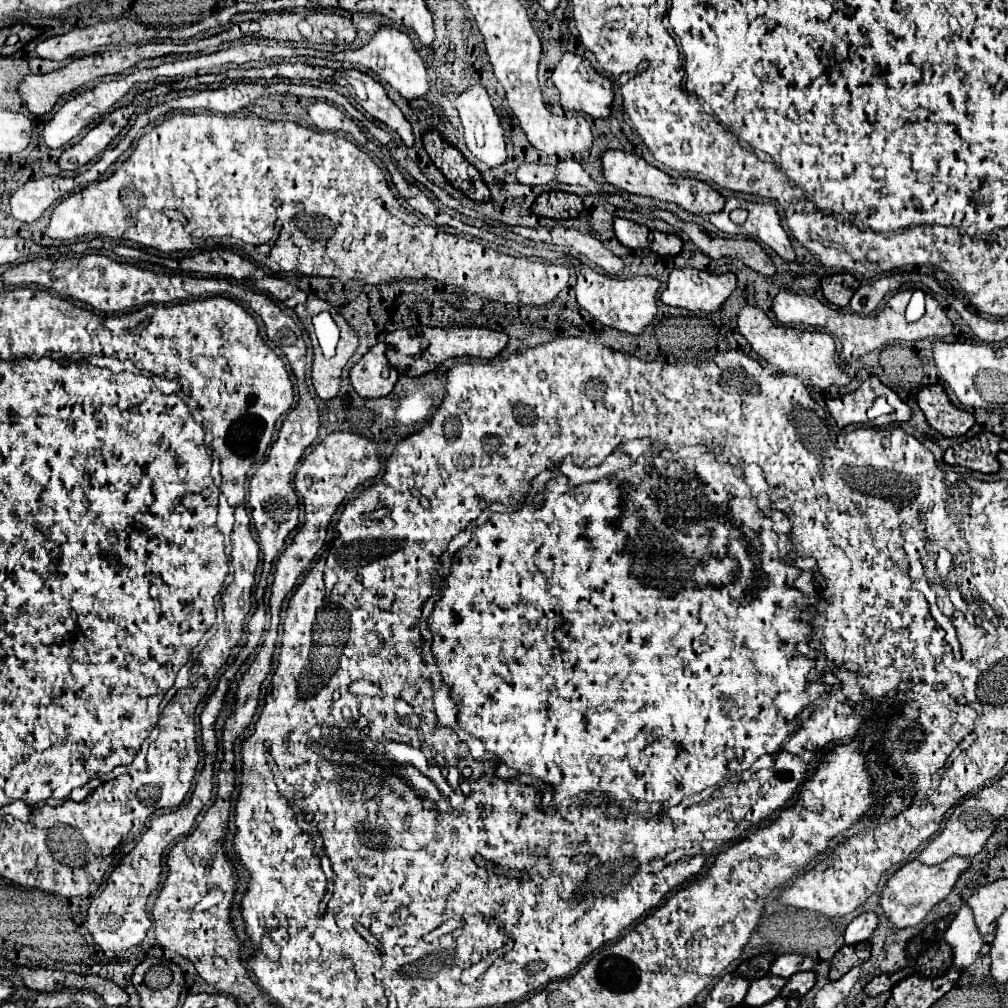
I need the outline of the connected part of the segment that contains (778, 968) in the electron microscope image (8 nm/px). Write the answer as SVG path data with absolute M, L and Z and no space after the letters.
M781 954L773 964L771 964L771 974L781 976L781 978L789 978L797 972L805 972L811 970L813 962L807 956L801 954Z

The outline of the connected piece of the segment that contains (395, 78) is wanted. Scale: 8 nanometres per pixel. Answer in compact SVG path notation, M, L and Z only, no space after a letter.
M379 26L377 32L371 36L371 40L357 50L343 50L337 54L331 52L319 52L315 56L325 56L325 58L333 58L333 60L341 60L341 62L353 62L353 64L363 64L371 70L375 70L385 82L389 82L403 98L423 98L429 90L429 80L427 80L427 72L425 72L425 64L423 58L419 56L419 52L413 46L413 40L409 38L409 34L399 32L395 28L389 26Z

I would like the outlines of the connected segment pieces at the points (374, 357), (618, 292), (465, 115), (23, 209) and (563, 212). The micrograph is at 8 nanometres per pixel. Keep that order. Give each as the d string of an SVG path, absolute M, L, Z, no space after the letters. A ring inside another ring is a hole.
M375 344L365 356L361 356L361 360L349 370L349 382L355 388L355 392L363 398L379 398L379 396L387 396L395 382L397 382L397 370L389 366L387 358L385 358L385 346ZM383 370L387 370L389 374L383 376Z
M577 266L577 284L575 294L577 302L601 324L629 332L629 334L641 334L645 326L651 324L651 320L657 314L655 294L659 290L659 280L651 276L631 276L631 278L615 278L607 274L599 274L589 266Z
M481 84L469 86L465 92L461 92L455 98L455 108L459 110L461 124L465 128L465 142L467 142L467 148L473 152L473 156L477 156L481 162L485 162L489 166L503 164L507 160L503 128L499 124L499 116L495 112L495 108L491 106L491 100L489 100L489 94L487 94L485 86L481 86Z
M51 176L23 184L11 196L11 214L21 222L35 222L55 200L67 196L75 188L75 178Z
M551 190L539 194L531 210L537 216L547 216L547 218L575 218L583 210L583 202L577 194Z

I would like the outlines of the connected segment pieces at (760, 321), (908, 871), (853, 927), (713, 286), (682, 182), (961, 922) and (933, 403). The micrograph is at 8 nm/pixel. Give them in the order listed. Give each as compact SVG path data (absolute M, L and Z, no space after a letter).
M745 306L745 308L739 310L739 314L737 314L737 328L739 328L737 338L741 336L743 342L749 348L747 350L745 348L737 348L735 334L733 334L733 344L729 344L729 348L717 350L717 352L725 352L727 350L745 352L749 357L759 361L762 366L769 368L771 372L777 372L778 374L787 370L787 372L799 374L803 380L807 380L809 384L819 386L819 388L827 389L833 384L841 384L841 386L849 384L849 376L835 364L835 342L833 342L833 338L829 334L799 330L799 328L791 328L791 326L777 326L777 324L773 324L769 320L769 316L763 310L759 310L755 306Z
M953 856L939 866L925 866L917 860L901 866L897 872L891 874L879 898L879 906L885 912L889 924L895 928L917 926L927 916L927 912L951 892L959 874L967 868L969 868L969 858L961 858L961 856Z
M873 912L867 914L859 914L847 928L845 928L845 944L857 944L857 942L865 942L869 940L871 932L877 926L877 916Z
M673 268L665 292L663 304L683 306L687 310L715 312L723 306L729 294L735 290L735 274L713 274L697 268Z
M605 150L601 154L601 168L603 168L603 176L609 184L613 184L619 190L631 192L631 194L641 194L641 196L651 196L657 200L667 200L667 202L675 202L679 206L683 206L685 210L693 212L693 214L709 214L709 212L719 212L725 198L713 190L707 182L695 180L695 178L673 178L669 174L665 174L663 170L651 166L649 162L645 162L639 154L635 152L625 152L625 150Z
M961 906L961 910L957 912L955 920L951 922L949 930L945 932L945 940L953 950L953 966L957 968L957 960L959 960L957 970L959 972L967 970L975 962L975 958L983 946L983 938L977 932L971 910L967 906Z
M939 384L923 386L917 394L917 404L923 410L929 426L947 438L965 434L975 422L969 412L959 410L951 404L947 392Z

